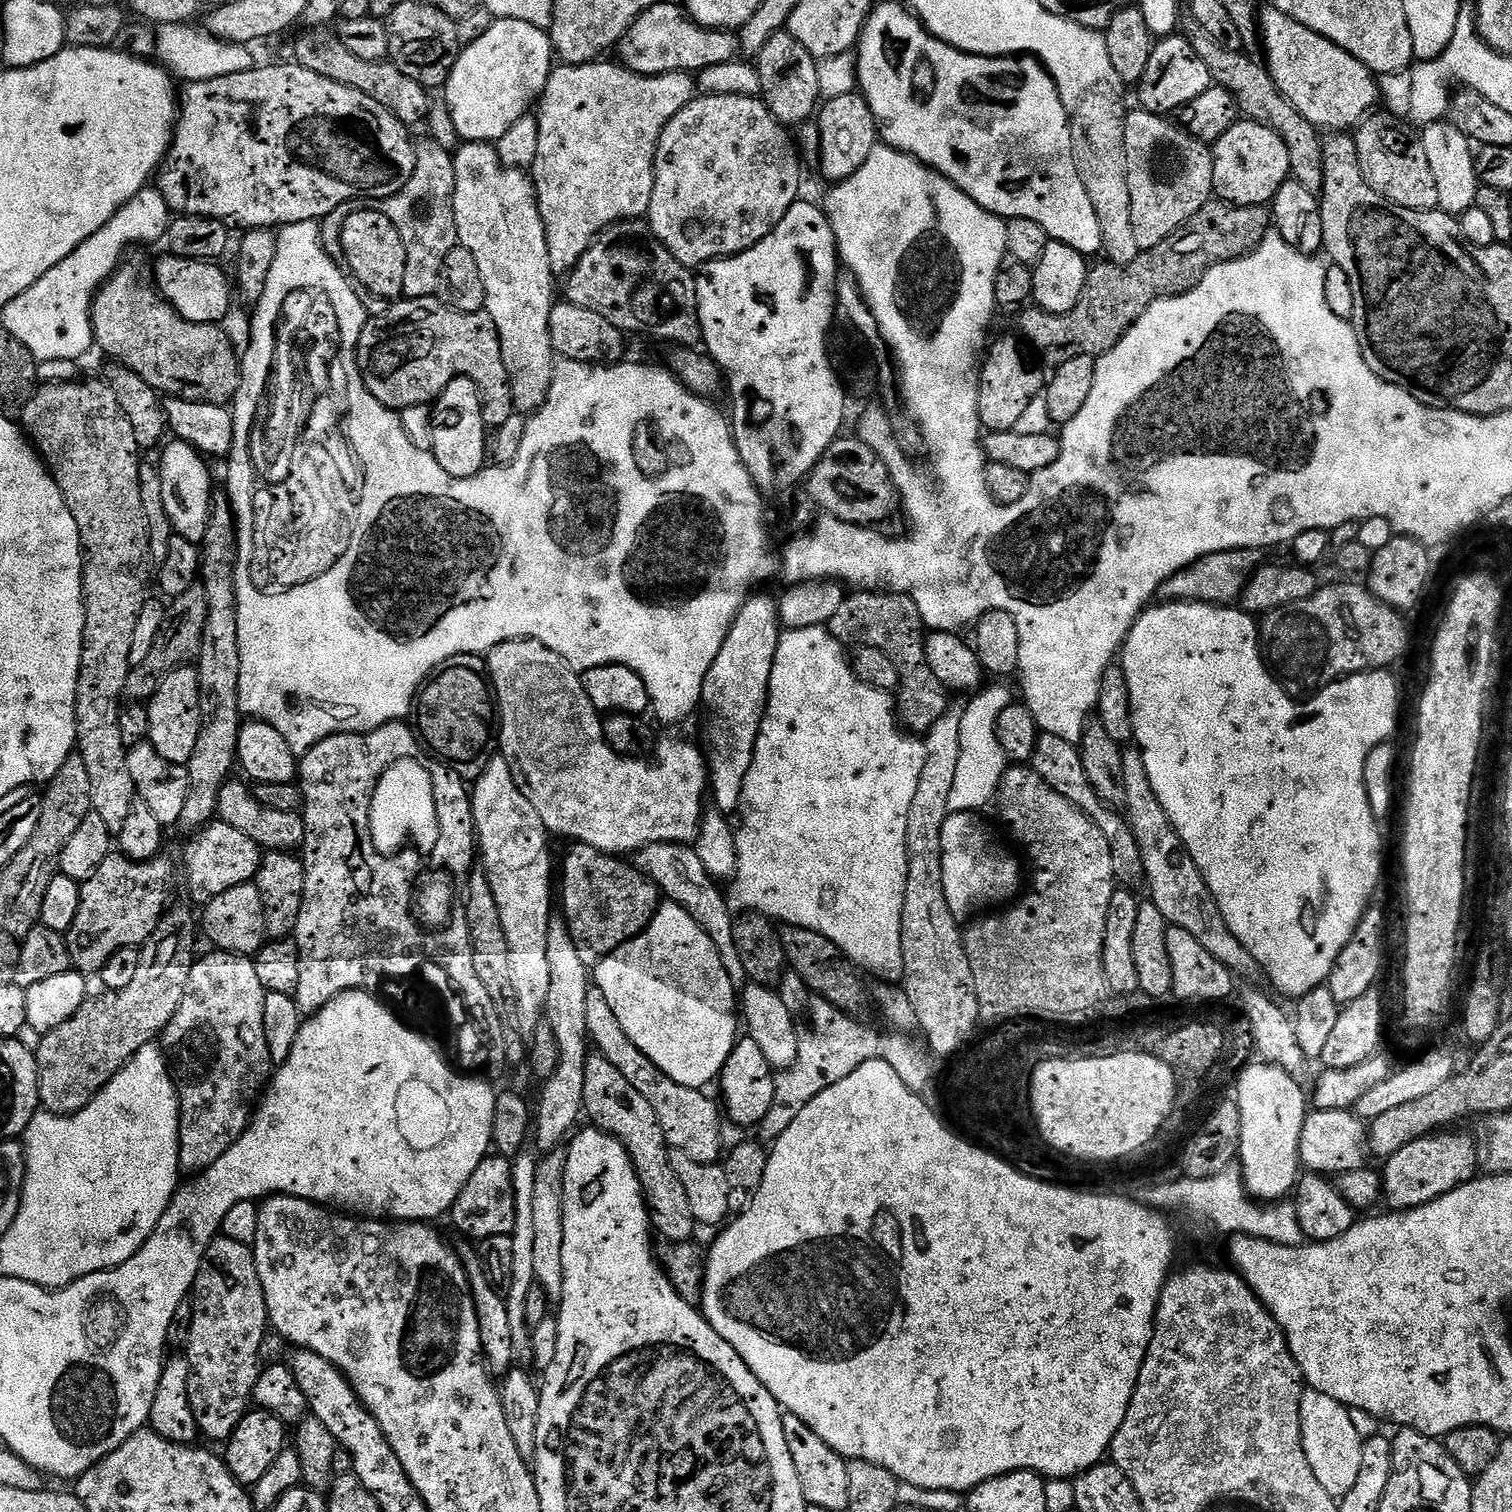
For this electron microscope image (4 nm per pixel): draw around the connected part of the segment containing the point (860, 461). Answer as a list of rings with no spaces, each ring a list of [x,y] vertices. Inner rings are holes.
[[[837,438],[826,454],[806,477],[806,491],[814,498],[817,509],[823,515],[841,520],[843,524],[859,524],[862,528],[884,526],[898,512],[896,484],[889,474],[884,459],[865,440]]]

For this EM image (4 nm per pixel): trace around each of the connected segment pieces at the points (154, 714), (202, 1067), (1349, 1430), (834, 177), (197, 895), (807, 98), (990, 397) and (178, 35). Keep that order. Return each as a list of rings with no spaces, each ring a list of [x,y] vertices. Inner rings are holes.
[[[195,667],[176,668],[170,674],[161,676],[158,690],[152,695],[152,699],[147,701],[146,707],[150,714],[147,743],[152,744],[154,750],[158,750],[162,758],[166,758],[166,762],[187,766],[190,762],[190,754],[194,754],[194,745],[198,743],[198,730],[202,726],[202,702],[198,694],[198,674]]]
[[[212,950],[209,953],[209,956],[201,955],[193,963],[190,982],[186,982],[186,994],[182,998],[182,1006],[178,1006],[178,1014],[170,1018],[162,1034],[162,1051],[167,1057],[168,1071],[172,1074],[172,1081],[176,1083],[176,1093],[180,1099],[180,1171],[184,1174],[205,1172],[207,1168],[214,1166],[214,1162],[218,1162],[218,1158],[222,1158],[222,1154],[226,1154],[226,1150],[230,1150],[230,1146],[234,1146],[234,1142],[238,1142],[238,1138],[248,1129],[248,1121],[252,1119],[253,1111],[274,1072],[270,1046],[266,1046],[266,1026],[262,1022],[265,991],[262,982],[258,979],[255,963],[247,956],[235,956],[232,952]]]
[[[1305,1387],[1302,1394],[1300,1421],[1306,1462],[1310,1462],[1310,1470],[1314,1470],[1314,1478],[1318,1478],[1318,1483],[1325,1488],[1326,1494],[1337,1498],[1350,1494],[1354,1481],[1358,1478],[1358,1469],[1362,1466],[1365,1437],[1358,1434],[1348,1409],[1342,1402],[1330,1398],[1330,1394],[1322,1394],[1313,1388]]]
[[[859,91],[844,92],[833,100],[827,100],[823,101],[818,112],[820,130],[818,171],[828,179],[828,182],[839,182],[853,176],[858,166],[862,166],[862,162],[870,158],[870,150],[874,150],[874,146],[878,143],[876,119]]]
[[[213,822],[196,838],[193,844],[184,848],[184,880],[188,883],[189,894],[197,900],[197,905],[207,904],[209,900],[218,898],[218,894],[234,890],[234,886],[255,881],[260,869],[262,850],[250,838],[246,838],[242,830],[234,830],[234,826],[223,822]]]
[[[787,30],[774,34],[774,38],[762,46],[762,54],[754,60],[754,67],[760,76],[759,95],[778,123],[799,126],[813,119],[822,100],[818,90],[817,63],[806,46],[802,46],[802,42],[798,42],[798,38],[791,36]]]
[[[1023,339],[1017,340],[996,340],[991,341],[990,347],[986,352],[986,359],[983,361],[982,367],[979,369],[980,378],[980,397],[978,398],[978,419],[985,424],[988,432],[1010,432],[1015,429],[1018,417],[1026,410],[1026,406],[1030,406],[1030,402],[1034,402],[1034,398],[1043,393],[1046,387],[1045,373],[1040,373],[1041,365],[1028,357],[1030,348]]]
[[[166,23],[157,27],[156,55],[164,70],[182,82],[208,81],[226,74],[244,73],[255,67],[256,60],[247,45],[216,40],[205,31],[196,30],[189,23]]]

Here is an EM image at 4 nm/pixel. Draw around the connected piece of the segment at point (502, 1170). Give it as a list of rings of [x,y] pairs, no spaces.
[[[489,1154],[470,1174],[466,1186],[458,1194],[450,1213],[450,1221],[464,1236],[479,1242],[495,1236],[507,1236],[514,1226],[514,1178],[512,1160],[499,1154]]]

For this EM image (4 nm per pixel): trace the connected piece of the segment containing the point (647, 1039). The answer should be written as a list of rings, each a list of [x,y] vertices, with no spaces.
[[[661,903],[656,917],[641,936],[635,936],[595,965],[594,984],[606,994],[606,1002],[610,1002],[622,1030],[626,1030],[626,1038],[630,1038],[666,1078],[674,1078],[678,1086],[704,1090],[711,1080],[713,1083],[719,1077],[738,1039],[738,988],[730,982],[730,974],[726,974],[714,942],[710,942],[682,906]]]

